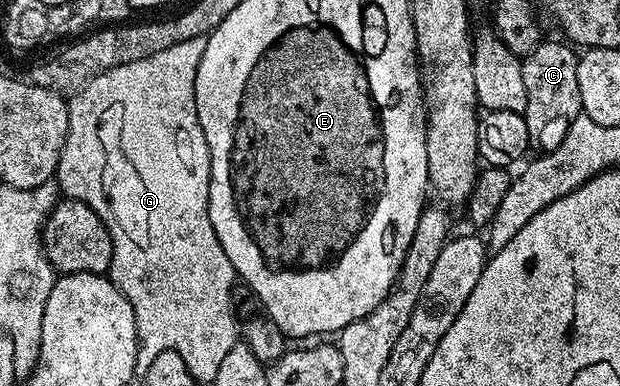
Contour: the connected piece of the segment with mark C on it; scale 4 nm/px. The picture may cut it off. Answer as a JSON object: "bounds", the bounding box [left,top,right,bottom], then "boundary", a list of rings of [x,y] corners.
{"bounds":[523,41,581,152],"boundary":[[[540,41],[523,59],[525,77],[525,125],[529,125],[529,137],[540,152],[552,151],[565,141],[569,125],[581,114],[581,89],[577,85],[579,55],[574,46]]]}

